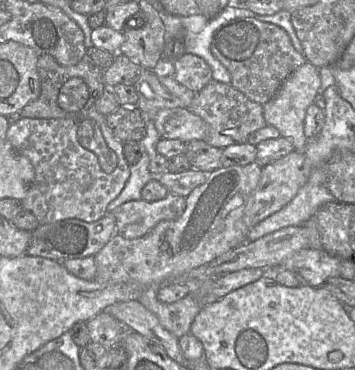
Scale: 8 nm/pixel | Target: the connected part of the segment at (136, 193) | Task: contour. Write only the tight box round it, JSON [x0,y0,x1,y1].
[107,145,154,213]

